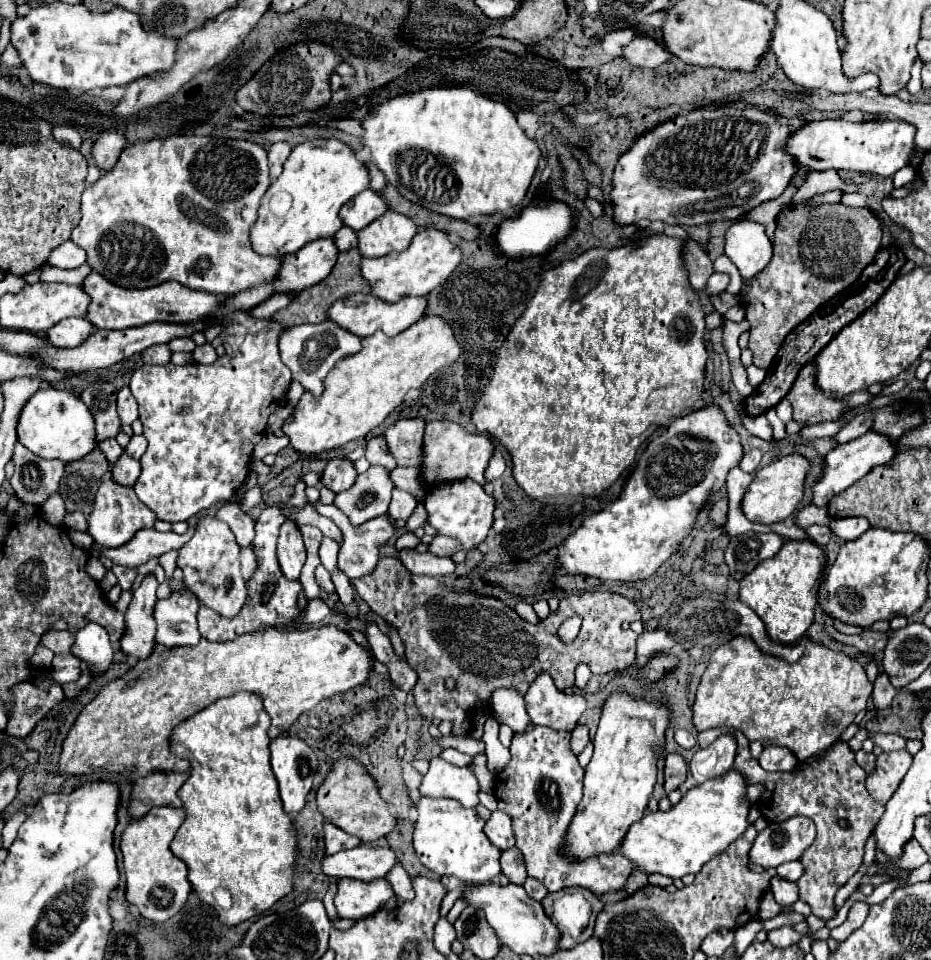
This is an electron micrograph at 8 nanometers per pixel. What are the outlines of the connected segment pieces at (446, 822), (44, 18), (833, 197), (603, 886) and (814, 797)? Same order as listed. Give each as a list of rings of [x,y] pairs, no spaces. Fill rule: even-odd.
[[[418,798],[418,820],[414,826],[414,848],[420,862],[438,876],[456,876],[462,882],[492,884],[502,874],[500,850],[484,834],[484,820],[474,808],[464,808],[458,800],[450,798]]]
[[[62,2],[38,6],[32,8],[28,16],[18,16],[10,28],[10,44],[14,44],[14,48],[18,50],[22,66],[28,70],[34,82],[48,84],[54,88],[76,88],[84,92],[92,88],[124,86],[140,76],[170,70],[174,64],[174,50],[176,50],[176,40],[144,32],[140,26],[140,18],[134,12],[128,12],[124,8],[114,8],[106,14],[94,14],[88,12],[82,4],[68,6]]]
[[[830,190],[830,192],[826,192],[824,194],[818,194],[811,198],[810,204],[813,206],[817,206],[818,204],[830,203],[835,204],[839,203],[842,200],[842,190]]]
[[[534,726],[530,732],[514,734],[510,752],[510,764],[496,774],[494,794],[498,810],[512,818],[516,848],[524,854],[528,876],[540,880],[548,892],[558,892],[570,886],[582,886],[594,894],[620,890],[632,870],[632,864],[622,854],[600,854],[586,860],[574,860],[572,856],[562,854],[566,830],[582,800],[584,778],[584,768],[570,750],[570,732]]]
[[[714,728],[708,732],[700,732],[698,746],[706,748],[710,742],[714,742],[724,732],[736,736],[738,754],[736,754],[734,768],[744,776],[746,784],[764,784],[764,790],[758,800],[758,808],[768,822],[782,822],[782,820],[788,820],[800,814],[814,820],[818,834],[816,834],[814,844],[800,858],[804,866],[804,874],[796,884],[800,888],[800,900],[804,900],[812,908],[812,914],[824,920],[832,918],[836,914],[834,894],[862,866],[868,836],[885,810],[884,806],[874,802],[874,798],[868,794],[864,786],[866,772],[856,764],[854,750],[848,746],[848,742],[838,740],[818,760],[810,764],[798,764],[790,772],[770,774],[762,770],[762,766],[758,766],[758,762],[750,756],[748,740],[734,730]],[[840,818],[848,820],[848,828],[838,826]]]

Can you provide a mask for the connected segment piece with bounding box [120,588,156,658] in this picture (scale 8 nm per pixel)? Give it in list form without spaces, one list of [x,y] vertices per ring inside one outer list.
[[[140,588],[134,592],[132,606],[140,604],[146,606],[146,610],[140,612],[126,612],[126,634],[122,636],[122,650],[136,658],[146,658],[152,652],[154,646],[154,634],[156,634],[156,622],[152,618],[154,602],[136,602],[144,600],[140,598]]]

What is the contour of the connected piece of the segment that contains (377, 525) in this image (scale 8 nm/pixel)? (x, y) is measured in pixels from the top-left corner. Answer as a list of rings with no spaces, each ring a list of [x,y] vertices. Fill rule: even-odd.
[[[316,502],[314,506],[318,508],[320,514],[332,518],[332,520],[336,522],[336,526],[338,526],[338,528],[342,530],[342,534],[344,534],[344,542],[342,542],[340,554],[338,554],[338,566],[340,566],[340,570],[342,570],[348,578],[364,578],[366,574],[372,574],[372,572],[374,572],[374,566],[378,564],[378,550],[380,550],[380,546],[390,538],[390,528],[392,528],[390,518],[384,514],[384,516],[374,518],[372,522],[366,522],[366,524],[362,524],[362,526],[356,528],[356,526],[350,524],[350,520],[348,520],[336,506],[332,506],[332,504],[330,504],[330,506],[324,506],[324,504],[320,504],[320,502]]]

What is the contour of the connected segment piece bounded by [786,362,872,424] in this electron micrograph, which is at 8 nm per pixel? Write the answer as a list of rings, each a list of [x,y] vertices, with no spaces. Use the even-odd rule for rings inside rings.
[[[810,362],[801,368],[786,398],[794,408],[794,420],[800,424],[838,420],[846,410],[872,400],[866,390],[854,392],[842,400],[828,400],[816,384],[816,365]]]

